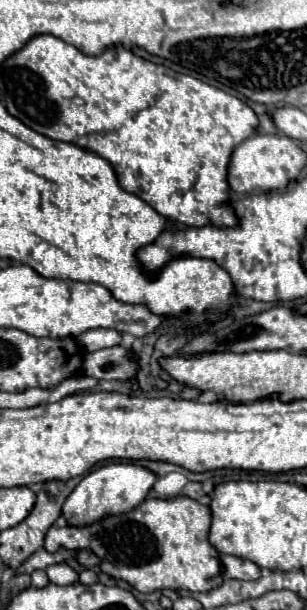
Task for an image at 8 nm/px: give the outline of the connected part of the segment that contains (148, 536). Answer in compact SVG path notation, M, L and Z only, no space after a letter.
M174 497L174 499L146 499L136 509L124 515L106 517L94 525L86 527L56 527L52 525L46 533L44 549L48 553L56 553L60 547L64 549L90 549L100 557L100 567L114 579L122 579L130 583L140 593L152 593L158 589L186 589L194 593L206 593L224 583L220 555L208 541L208 507L190 499L190 497Z

